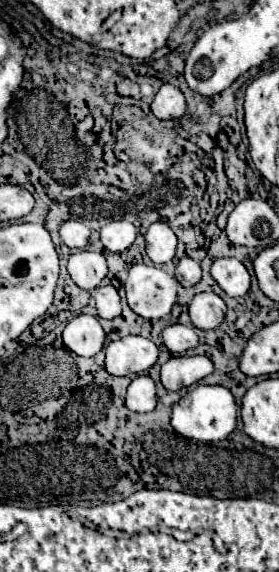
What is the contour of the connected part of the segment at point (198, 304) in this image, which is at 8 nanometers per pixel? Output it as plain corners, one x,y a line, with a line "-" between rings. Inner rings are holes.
214,292
196,294
188,308
190,308
192,324
200,330
212,330
212,328
220,326
224,320
224,314
226,314
226,304

